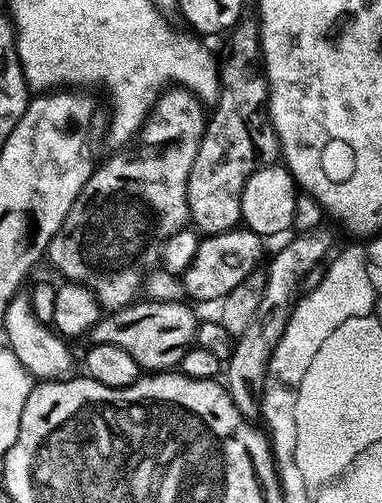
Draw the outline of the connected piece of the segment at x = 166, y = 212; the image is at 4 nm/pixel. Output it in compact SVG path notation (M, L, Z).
M175 88L164 91L156 101L151 115L148 117L147 123L141 130L141 140L143 136L143 145L141 145L136 152L131 152L128 156L115 156L112 160L105 161L100 168L98 165L98 167L92 171L89 182L85 182L81 194L73 202L69 214L61 226L61 230L57 230L57 234L51 240L49 260L51 256L52 262L55 263L56 270L63 275L62 279L67 282L85 284L91 287L91 289L95 291L96 296L99 297L100 305L102 305L104 309L119 309L132 303L132 301L140 295L143 286L143 277L160 263L163 255L163 244L169 238L173 238L173 234L177 234L177 230L188 227L191 214L189 206L187 205L189 170L193 170L193 162L197 158L199 143L203 141L203 129L205 127L205 112L203 116L203 110L201 107L203 106L200 104L198 97L191 95L186 89Z

